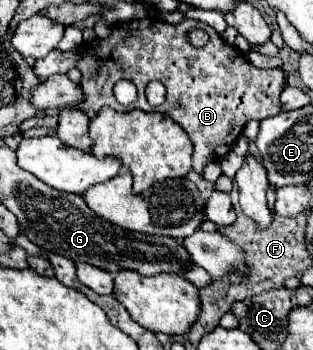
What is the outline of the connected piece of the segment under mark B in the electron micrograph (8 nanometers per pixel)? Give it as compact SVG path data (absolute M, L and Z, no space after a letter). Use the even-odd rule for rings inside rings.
M146 18L146 20L116 24L108 38L94 40L94 46L84 44L82 60L78 62L78 70L82 72L82 90L86 94L86 102L82 104L84 112L90 112L90 110L98 112L102 106L112 106L114 110L120 110L120 112L140 108L144 112L162 112L162 114L170 116L174 122L178 122L186 130L186 134L190 136L192 144L194 144L194 156L192 158L194 158L194 170L196 172L202 172L206 162L222 158L224 154L228 154L230 146L242 134L248 120L264 120L264 118L270 118L270 116L274 116L282 110L282 106L280 106L282 68L264 70L264 68L252 66L246 60L246 56L238 48L226 44L214 28L210 28L208 24L202 24L202 22L188 20L188 18L182 20L180 24L168 24L160 18ZM192 28L202 28L202 30L208 32L210 40L206 42L204 48L196 48L196 46L190 44L188 32ZM120 78L134 82L136 88L138 88L138 98L130 106L122 106L114 98L112 88ZM150 80L160 80L166 86L166 100L160 106L150 106L146 96L144 96L144 88Z

